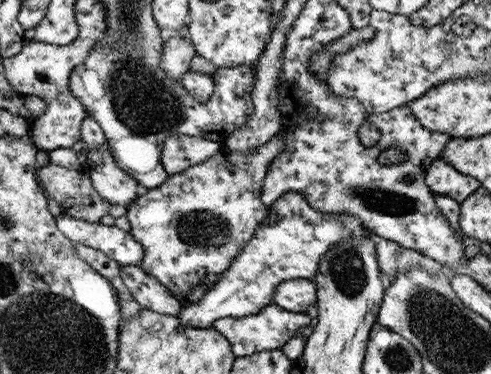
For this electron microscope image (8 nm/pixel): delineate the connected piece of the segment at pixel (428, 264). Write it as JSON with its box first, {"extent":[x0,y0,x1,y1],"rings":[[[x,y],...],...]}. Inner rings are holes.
{"extent":[371,235,442,286],"rings":[[[375,235],[371,242],[375,242],[377,247],[377,263],[380,264],[380,271],[383,273],[387,286],[397,275],[397,271],[409,271],[417,267],[434,274],[442,269],[439,261],[435,261],[419,251],[402,247],[395,241]]]}

